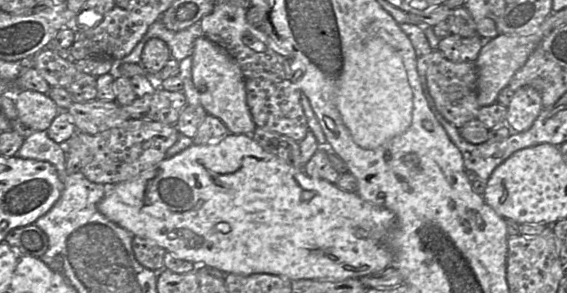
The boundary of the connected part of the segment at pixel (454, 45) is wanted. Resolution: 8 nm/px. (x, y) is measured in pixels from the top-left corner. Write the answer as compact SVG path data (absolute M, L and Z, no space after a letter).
M450 34L440 39L437 50L448 60L462 63L475 62L482 47L483 40L479 35L461 37Z

